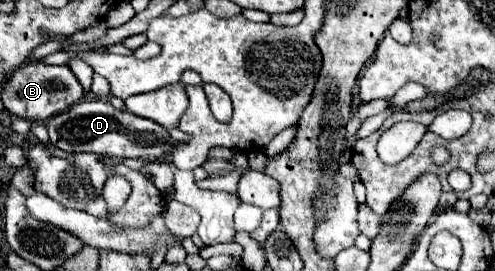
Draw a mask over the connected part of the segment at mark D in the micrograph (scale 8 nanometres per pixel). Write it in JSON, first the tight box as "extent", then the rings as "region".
{"extent":[49,101,173,159],"region":[[[81,101],[71,109],[55,115],[49,125],[51,145],[67,153],[97,153],[111,157],[141,157],[141,159],[159,159],[173,151],[171,137],[165,127],[155,125],[129,111],[119,111],[107,101]]]}

